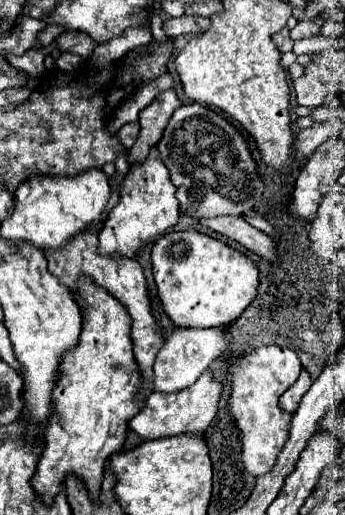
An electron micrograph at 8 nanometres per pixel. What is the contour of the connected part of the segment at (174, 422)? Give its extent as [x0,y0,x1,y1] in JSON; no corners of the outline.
[130,371,222,439]

